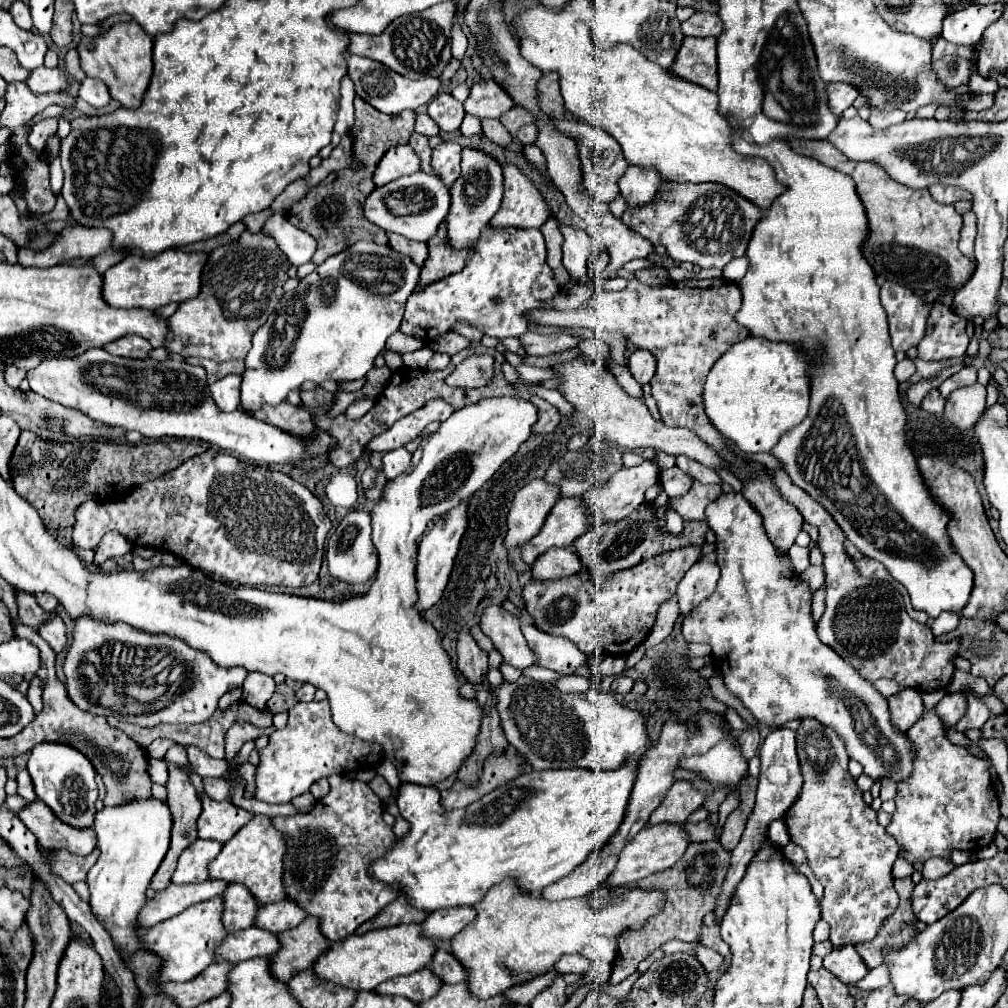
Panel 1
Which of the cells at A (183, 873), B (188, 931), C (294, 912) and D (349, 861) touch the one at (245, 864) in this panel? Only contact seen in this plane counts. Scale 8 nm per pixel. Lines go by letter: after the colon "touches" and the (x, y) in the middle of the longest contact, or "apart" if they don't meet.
A: touches (213, 859)
B: apart
C: touches (273, 901)
D: touches (285, 854)

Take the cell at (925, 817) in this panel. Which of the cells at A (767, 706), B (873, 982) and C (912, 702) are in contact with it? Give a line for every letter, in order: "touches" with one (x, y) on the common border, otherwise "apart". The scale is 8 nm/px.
A: touches (913, 760)
B: apart
C: touches (915, 720)

